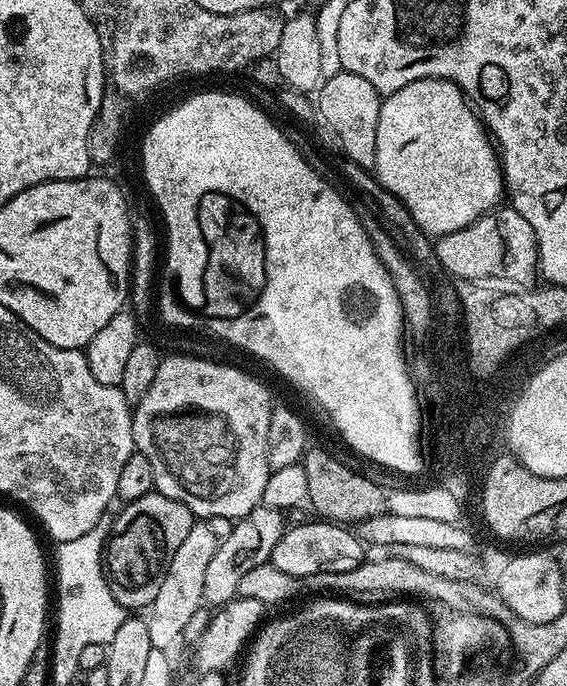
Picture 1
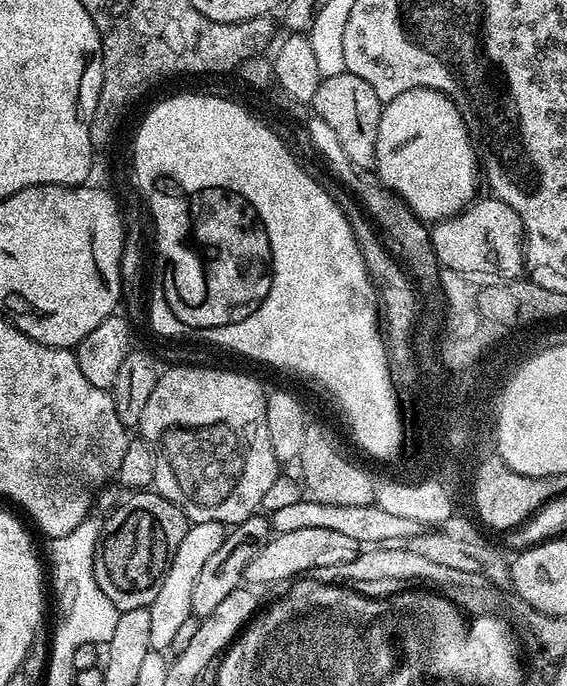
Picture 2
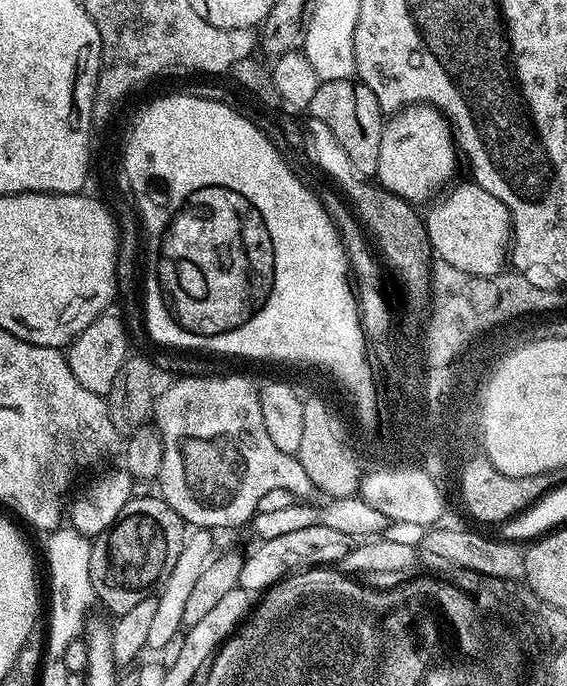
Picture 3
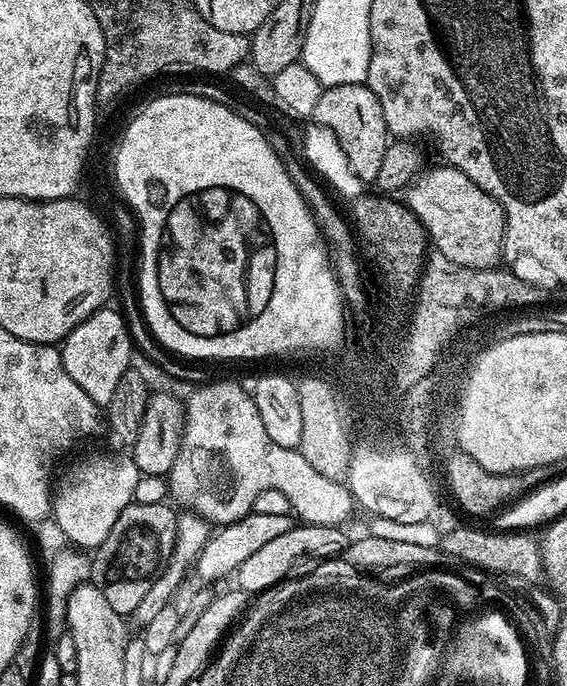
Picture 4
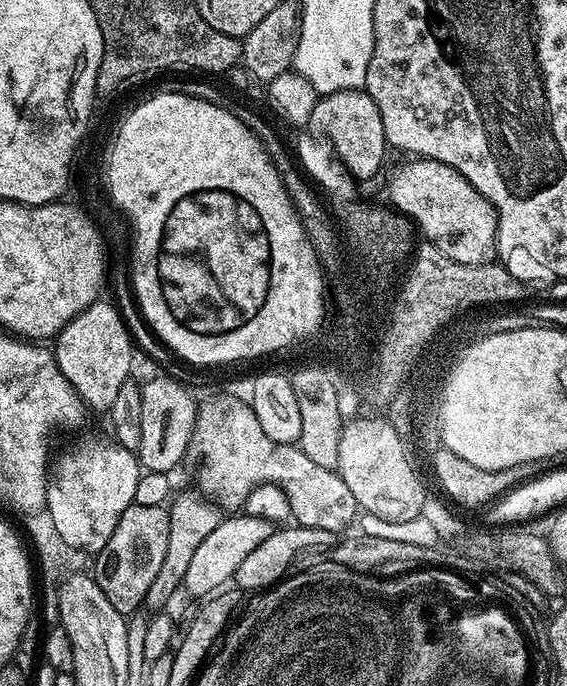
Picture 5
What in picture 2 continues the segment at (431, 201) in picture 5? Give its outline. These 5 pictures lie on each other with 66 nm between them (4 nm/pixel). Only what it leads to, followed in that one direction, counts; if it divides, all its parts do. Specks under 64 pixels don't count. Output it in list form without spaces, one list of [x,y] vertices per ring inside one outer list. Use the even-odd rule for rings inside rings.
[[[477,198],[459,216],[439,221],[431,229],[433,250],[437,252],[440,264],[455,272],[463,272],[464,275],[473,278],[495,278],[500,282],[515,280],[525,271],[524,227],[518,214],[514,214],[514,210],[510,210],[510,206],[506,206],[506,202],[495,198],[487,199]]]

